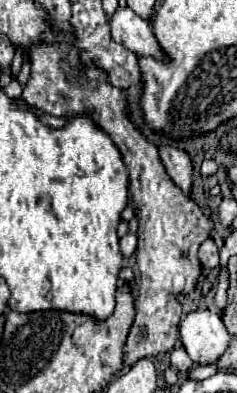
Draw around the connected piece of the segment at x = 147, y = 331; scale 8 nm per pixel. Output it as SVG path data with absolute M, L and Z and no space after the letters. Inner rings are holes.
M42 44L30 48L30 80L22 92L28 106L36 106L52 116L82 116L88 114L98 128L102 128L122 154L130 174L130 194L138 206L138 268L140 268L140 298L136 320L126 340L126 364L132 366L140 358L158 356L174 348L178 338L178 320L182 306L176 300L180 294L190 294L198 278L204 274L198 262L198 246L212 236L214 220L206 216L200 206L182 194L182 190L168 178L158 148L150 144L128 120L126 100L120 88L106 82L106 74L98 68L78 70L78 54L70 44ZM184 274L184 276L178 276ZM176 278L176 288L174 288Z

